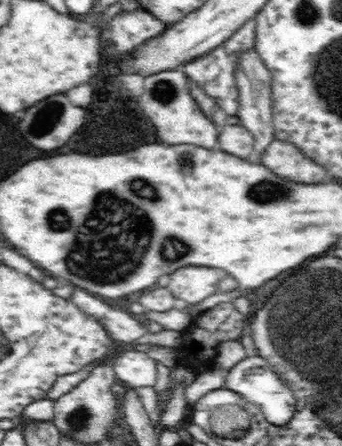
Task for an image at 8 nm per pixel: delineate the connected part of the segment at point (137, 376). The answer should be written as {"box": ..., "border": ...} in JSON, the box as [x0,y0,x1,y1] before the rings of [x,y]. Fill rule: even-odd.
{"box":[112,351,156,389],"border":[[[120,351],[112,367],[117,380],[124,380],[127,387],[135,389],[156,384],[156,361],[144,352]]]}

